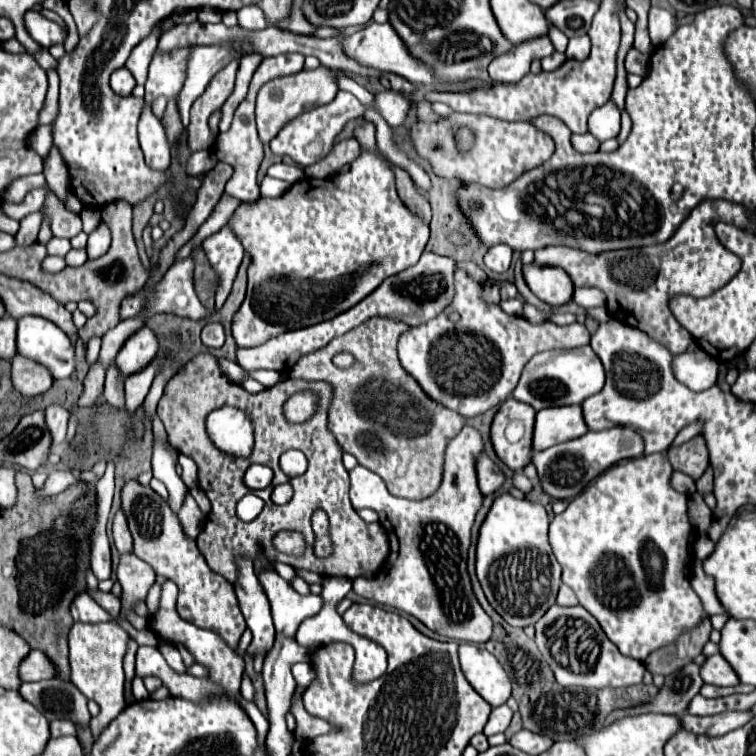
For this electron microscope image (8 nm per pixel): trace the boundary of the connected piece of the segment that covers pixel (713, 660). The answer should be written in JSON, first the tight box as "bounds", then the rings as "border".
{"bounds":[701,655,737,687],"border":[[[711,655],[705,659],[705,663],[701,665],[701,679],[709,685],[717,685],[717,687],[729,687],[729,685],[737,685],[737,675],[733,673],[733,669],[729,669],[729,663],[721,657],[721,655]]]}

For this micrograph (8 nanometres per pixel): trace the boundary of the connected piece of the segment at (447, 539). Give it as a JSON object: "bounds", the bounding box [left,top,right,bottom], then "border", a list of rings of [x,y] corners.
{"bounds":[349,425,493,643],"border":[[[463,425],[457,437],[453,437],[447,443],[443,479],[439,489],[433,495],[419,501],[389,495],[383,479],[361,465],[349,471],[349,495],[353,509],[375,509],[391,545],[391,553],[383,569],[377,571],[377,575],[371,579],[355,577],[353,591],[379,605],[395,607],[417,617],[431,631],[443,637],[473,643],[489,641],[493,631],[493,623],[475,599],[467,575],[467,549],[471,539],[471,525],[483,501],[475,473],[475,455],[481,451],[483,441],[479,431],[469,425]]]}

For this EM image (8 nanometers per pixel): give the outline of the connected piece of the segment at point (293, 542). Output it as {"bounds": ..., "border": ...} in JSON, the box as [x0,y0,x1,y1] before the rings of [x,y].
{"bounds":[273,533,305,555],"border":[[[279,533],[273,543],[281,553],[287,555],[301,555],[305,549],[305,541],[299,533]]]}

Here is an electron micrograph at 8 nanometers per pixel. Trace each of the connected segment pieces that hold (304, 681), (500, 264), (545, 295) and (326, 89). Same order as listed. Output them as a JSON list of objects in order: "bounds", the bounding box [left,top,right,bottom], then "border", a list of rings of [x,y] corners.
[{"bounds":[291,663,315,687],"border":[[[295,663],[291,667],[291,671],[297,685],[301,685],[301,687],[307,687],[315,677],[315,671],[313,671],[313,667],[309,663]]]},{"bounds":[483,245,513,273],"border":[[[493,245],[483,255],[483,261],[485,261],[487,269],[491,269],[495,273],[505,273],[511,263],[511,253],[513,253],[513,249],[509,249],[509,245]]]},{"bounds":[523,261,573,305],"border":[[[533,261],[523,265],[523,279],[527,287],[547,305],[563,305],[573,297],[573,283],[559,267],[541,267]]]},{"bounds":[255,67,339,145],"border":[[[317,67],[313,71],[303,69],[295,75],[277,77],[277,79],[271,79],[269,83],[265,83],[261,87],[259,95],[257,95],[257,109],[255,109],[257,131],[259,131],[259,137],[261,137],[263,145],[267,145],[279,133],[279,129],[287,121],[297,117],[299,113],[305,113],[309,109],[315,109],[319,105],[325,105],[325,103],[333,101],[335,95],[337,95],[337,89],[339,89],[337,77],[339,77],[337,71],[327,69],[327,67]]]}]

